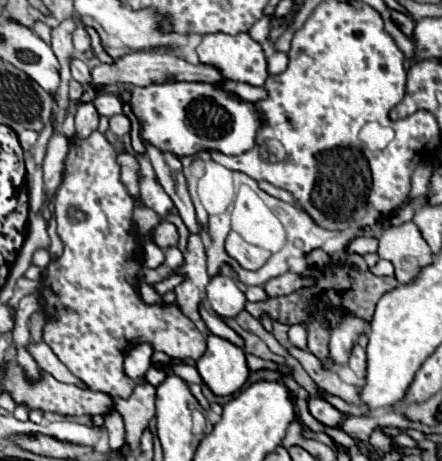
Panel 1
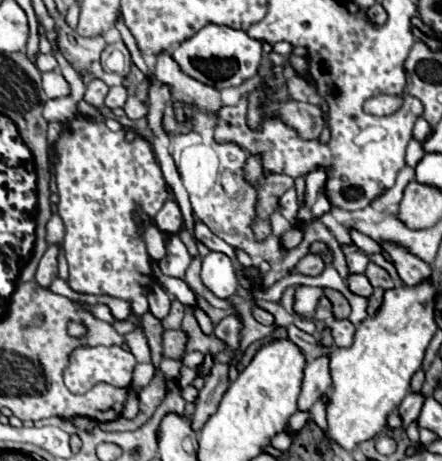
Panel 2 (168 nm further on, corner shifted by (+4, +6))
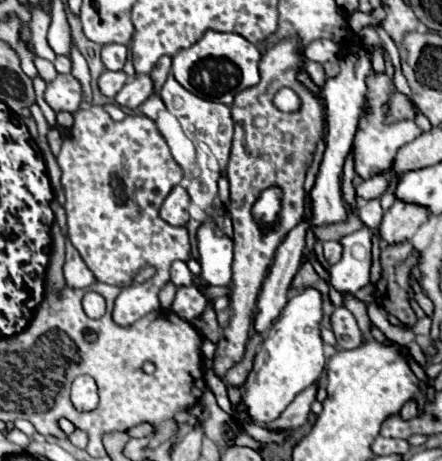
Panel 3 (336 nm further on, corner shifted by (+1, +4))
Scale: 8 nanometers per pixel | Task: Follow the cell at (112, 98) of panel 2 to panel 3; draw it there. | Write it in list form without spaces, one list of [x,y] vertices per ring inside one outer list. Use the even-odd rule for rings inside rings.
[[[146,74],[146,76],[136,76],[132,80],[128,80],[124,84],[124,88],[116,94],[116,102],[122,106],[122,108],[138,108],[144,100],[148,100],[150,96],[154,94],[154,82],[152,78]]]

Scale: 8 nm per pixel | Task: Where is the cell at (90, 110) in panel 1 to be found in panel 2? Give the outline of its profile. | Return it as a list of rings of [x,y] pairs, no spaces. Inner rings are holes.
[[[93,78],[93,80],[89,82],[83,98],[85,98],[87,104],[97,106],[97,108],[103,108],[103,100],[105,100],[105,96],[107,96],[107,90],[109,90],[109,86],[107,86],[103,80]]]

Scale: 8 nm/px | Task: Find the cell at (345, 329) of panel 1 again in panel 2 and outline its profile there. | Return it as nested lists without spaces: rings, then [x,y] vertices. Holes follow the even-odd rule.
[[[323,354],[313,362],[307,362],[303,372],[305,374],[303,374],[303,384],[299,394],[299,410],[309,410],[331,388],[329,356]]]

